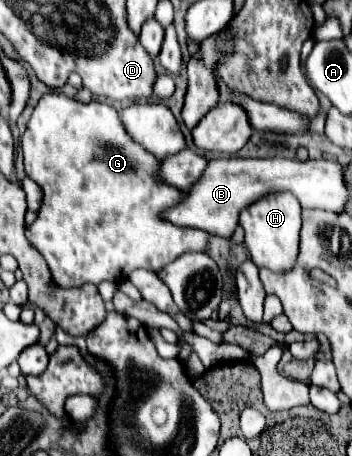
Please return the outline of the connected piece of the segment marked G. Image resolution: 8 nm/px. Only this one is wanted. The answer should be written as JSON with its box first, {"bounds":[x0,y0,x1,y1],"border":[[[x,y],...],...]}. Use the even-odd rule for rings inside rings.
{"bounds":[21,94,209,288],"border":[[[43,94],[29,126],[21,138],[25,156],[25,172],[43,190],[43,206],[37,220],[27,226],[27,240],[43,254],[53,274],[53,282],[61,288],[83,286],[87,282],[99,286],[101,282],[125,280],[133,270],[161,270],[185,252],[201,252],[207,246],[209,234],[195,228],[179,228],[163,222],[159,214],[175,206],[185,192],[157,184],[153,180],[153,168],[159,160],[149,156],[139,144],[135,144],[125,132],[119,112],[103,102],[83,104],[65,94]]]}

